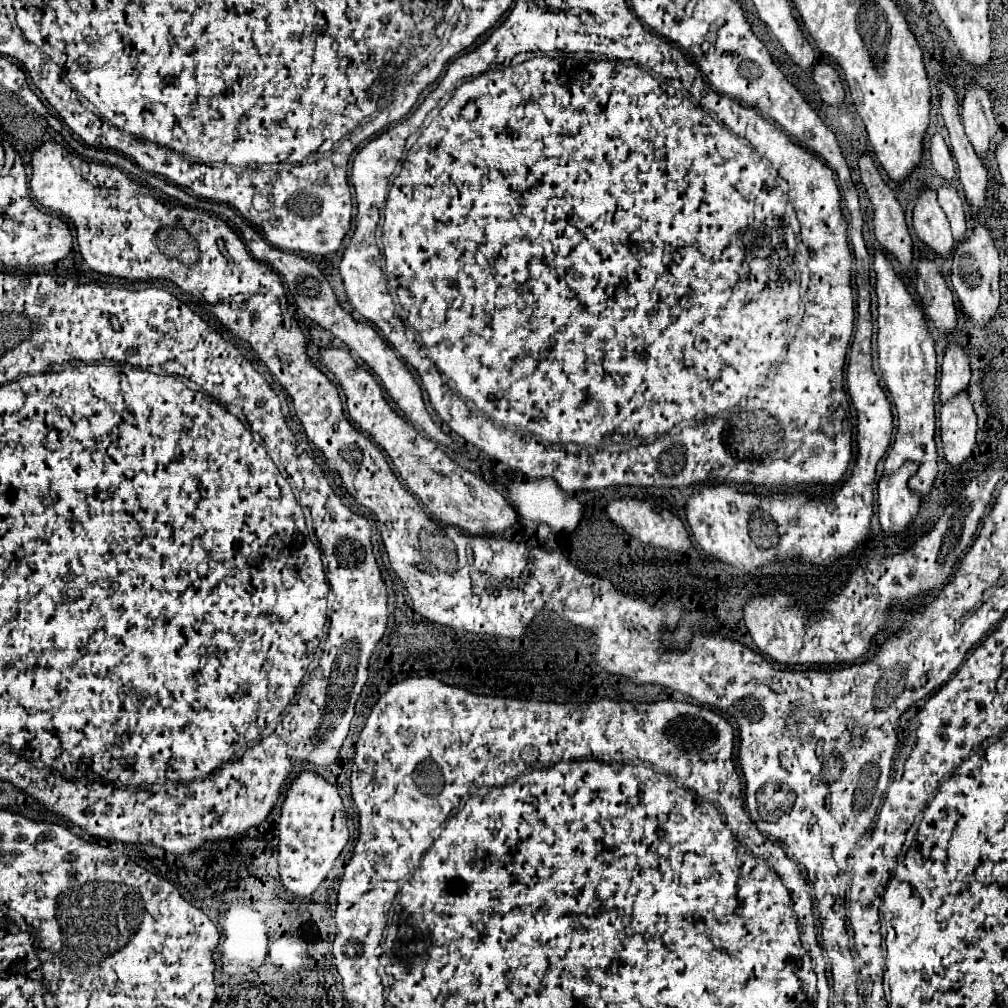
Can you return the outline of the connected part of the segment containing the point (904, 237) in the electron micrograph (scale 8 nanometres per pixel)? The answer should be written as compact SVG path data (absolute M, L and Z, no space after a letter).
M865 152L865 154L859 156L859 172L861 172L861 180L863 180L865 188L867 188L869 200L871 200L871 204L873 204L873 208L875 208L873 224L875 224L875 236L877 236L881 248L883 248L885 252L893 254L893 256L899 260L899 264L901 264L903 268L909 268L909 266L913 264L911 236L909 236L909 230L907 230L907 224L905 224L903 208L901 208L901 204L897 202L895 192L893 192L893 190L883 182L883 178L881 178L877 166L875 166L873 160L871 160L869 152Z

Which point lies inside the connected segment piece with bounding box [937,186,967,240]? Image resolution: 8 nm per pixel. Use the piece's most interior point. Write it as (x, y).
(948, 198)

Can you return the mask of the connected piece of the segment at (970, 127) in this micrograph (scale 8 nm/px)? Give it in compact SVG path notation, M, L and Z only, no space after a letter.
M969 84L965 88L961 108L963 108L961 116L963 116L967 138L971 140L979 158L983 158L991 146L993 136L999 130L999 126L995 124L995 116L991 110L991 100L989 100L987 90L979 84Z

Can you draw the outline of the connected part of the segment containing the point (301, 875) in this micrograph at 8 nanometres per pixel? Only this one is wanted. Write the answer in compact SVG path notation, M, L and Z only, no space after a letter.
M303 770L297 778L291 780L283 806L281 806L281 818L279 818L279 874L283 886L299 896L311 896L317 886L327 878L329 870L333 868L333 862L341 854L343 846L349 840L347 832L347 818L345 818L345 808L339 796L339 790L335 784L327 782L321 774Z

